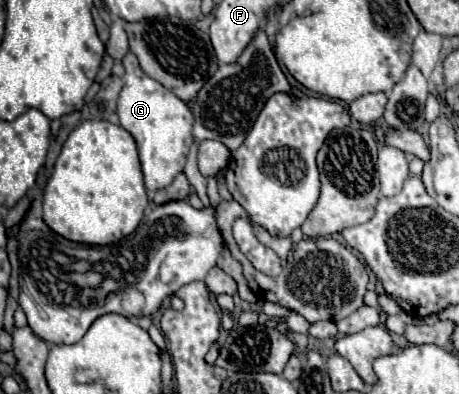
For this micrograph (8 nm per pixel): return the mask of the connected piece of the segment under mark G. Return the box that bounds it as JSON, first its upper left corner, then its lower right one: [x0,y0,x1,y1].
[118,53,194,191]

